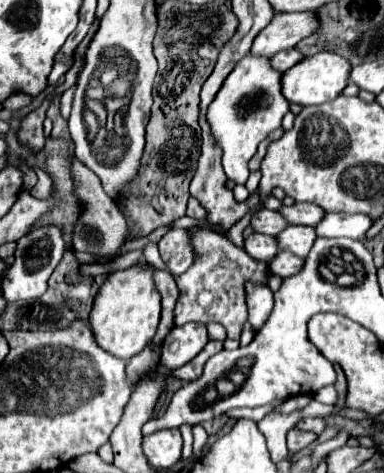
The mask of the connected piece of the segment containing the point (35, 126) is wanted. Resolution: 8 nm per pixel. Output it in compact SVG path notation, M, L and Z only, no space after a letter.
M93 23L91 33L89 33L89 35L87 35L87 39L79 45L79 49L77 49L77 53L75 53L75 65L73 65L73 69L65 75L65 83L58 85L57 88L53 89L46 96L39 109L35 109L33 113L29 113L29 115L23 119L21 129L19 129L19 141L27 143L33 151L39 151L39 149L45 145L45 139L47 139L47 137L45 137L45 133L43 133L43 119L46 118L45 113L52 100L75 83L77 73L79 73L79 69L81 69L81 65L83 65L79 57L85 53L85 49L87 49L87 45L89 45L89 39L91 39L91 35L93 35L93 31L95 31L95 29L97 29L97 23Z

